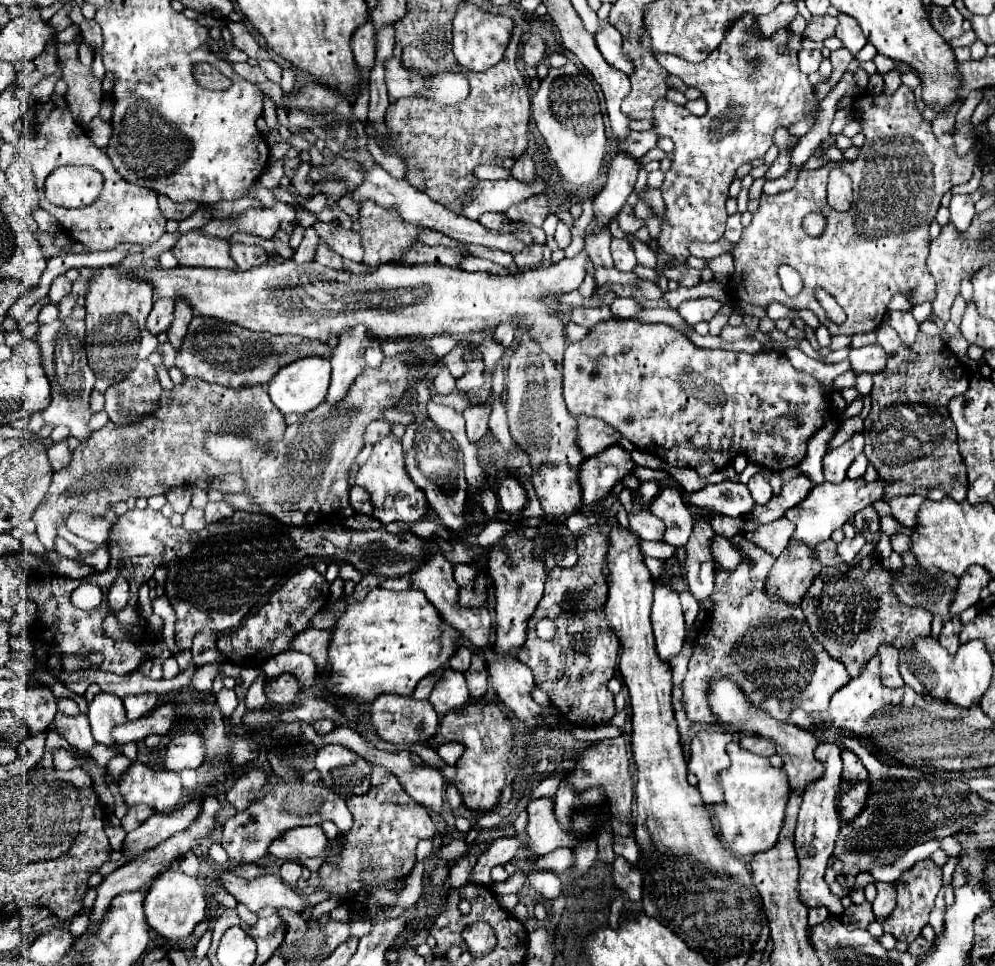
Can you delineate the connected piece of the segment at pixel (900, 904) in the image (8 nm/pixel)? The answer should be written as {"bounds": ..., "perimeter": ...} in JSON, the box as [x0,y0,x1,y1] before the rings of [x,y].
{"bounds":[883,860,942,942],"perimeter":[[[921,860],[911,870],[903,872],[901,878],[895,882],[897,906],[893,914],[889,914],[883,922],[883,930],[887,934],[893,934],[897,940],[913,942],[921,934],[921,928],[927,924],[927,916],[935,906],[935,898],[942,886],[941,876],[942,869],[935,866],[931,860]]]}

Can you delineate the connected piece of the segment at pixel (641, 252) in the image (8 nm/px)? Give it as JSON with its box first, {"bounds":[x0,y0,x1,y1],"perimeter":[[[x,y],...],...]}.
{"bounds":[625,234,657,269],"perimeter":[[[629,234],[625,237],[626,240],[629,240],[633,244],[635,250],[635,255],[637,258],[637,263],[655,269],[657,265],[657,259],[655,254],[649,249],[648,245],[644,242],[637,240],[633,235]]]}

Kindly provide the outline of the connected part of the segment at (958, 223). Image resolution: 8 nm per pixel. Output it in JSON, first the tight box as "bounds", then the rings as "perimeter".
{"bounds":[949,196,975,232],"perimeter":[[[953,196],[949,212],[951,212],[951,222],[955,224],[955,228],[959,232],[965,232],[975,216],[975,206],[971,196]]]}

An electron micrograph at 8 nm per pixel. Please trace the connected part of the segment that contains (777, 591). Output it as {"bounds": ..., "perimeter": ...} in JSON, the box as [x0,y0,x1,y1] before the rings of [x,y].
{"bounds":[767,540,821,604],"perimeter":[[[791,540],[771,568],[767,596],[777,596],[777,600],[799,604],[819,572],[821,562],[817,560],[815,552],[799,540]]]}

